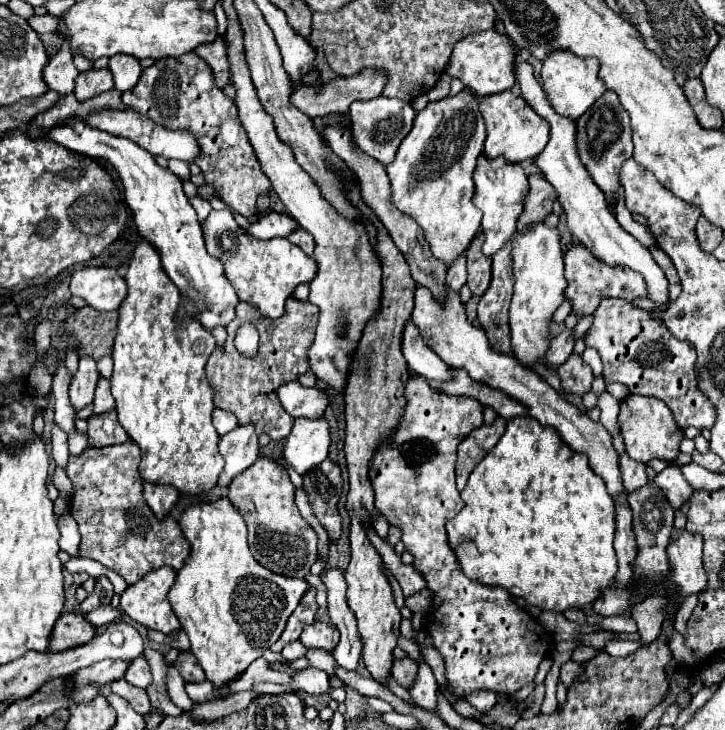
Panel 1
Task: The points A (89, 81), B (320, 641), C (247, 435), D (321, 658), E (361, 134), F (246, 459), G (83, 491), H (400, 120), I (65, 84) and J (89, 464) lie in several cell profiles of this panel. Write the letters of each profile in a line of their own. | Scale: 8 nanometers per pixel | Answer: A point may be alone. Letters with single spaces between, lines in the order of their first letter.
A
B
C F
D
E H
G J
I

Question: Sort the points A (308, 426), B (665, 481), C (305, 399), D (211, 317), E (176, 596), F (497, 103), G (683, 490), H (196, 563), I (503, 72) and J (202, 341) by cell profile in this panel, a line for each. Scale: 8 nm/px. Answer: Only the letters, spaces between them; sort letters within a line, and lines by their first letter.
A
B G
C
D
E H
F
I
J

